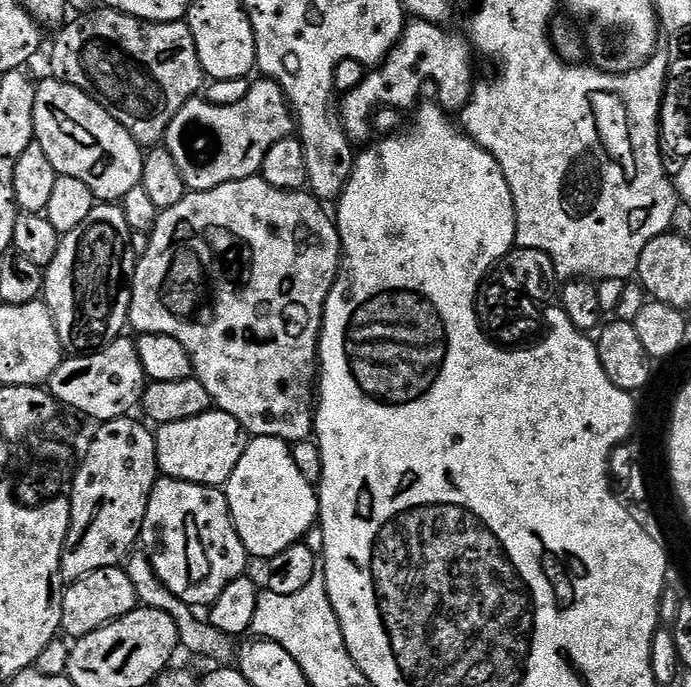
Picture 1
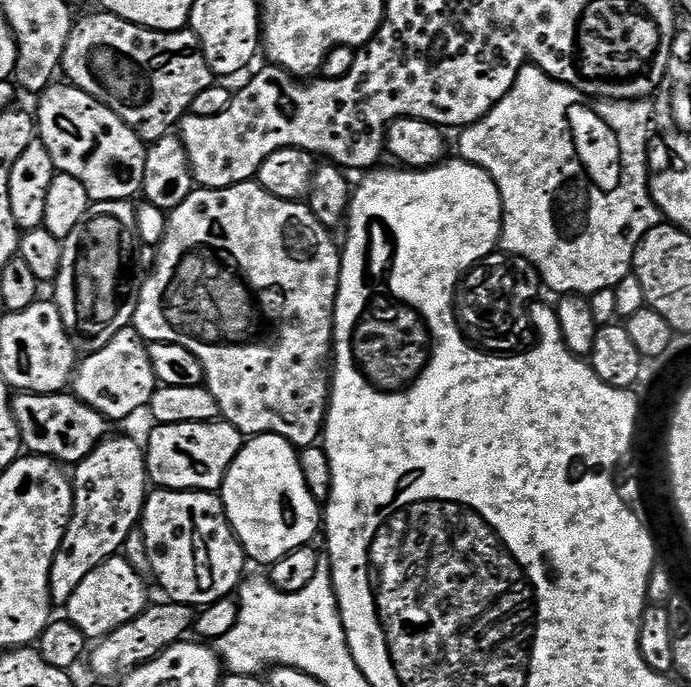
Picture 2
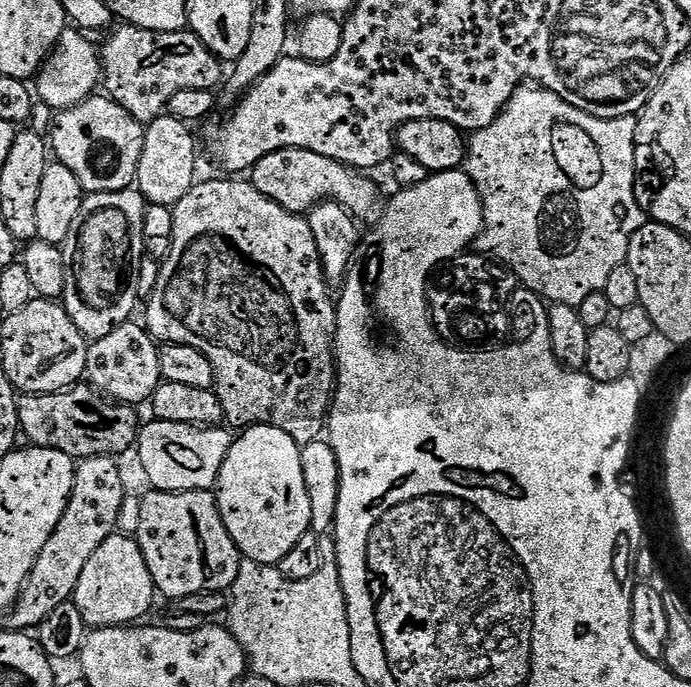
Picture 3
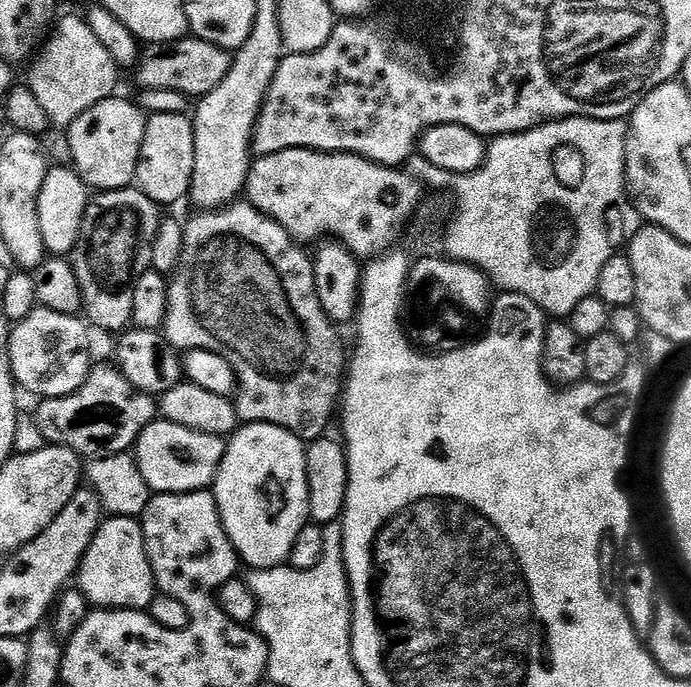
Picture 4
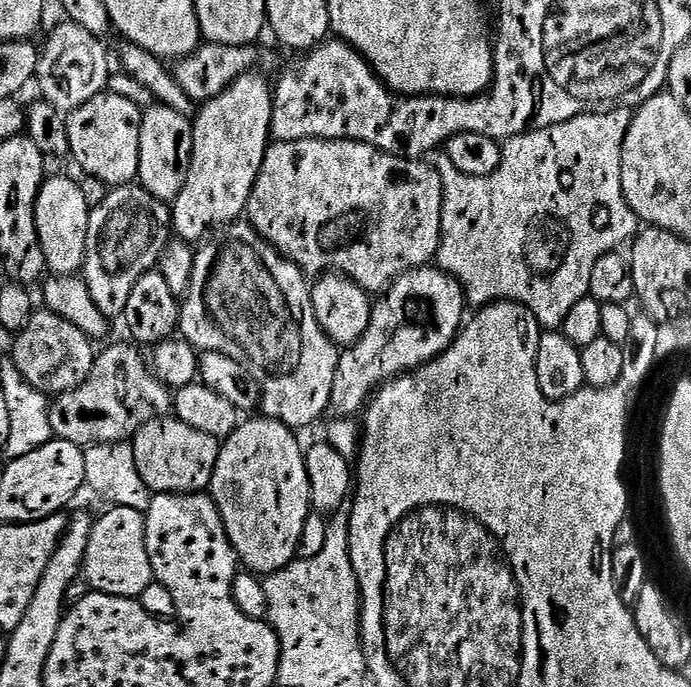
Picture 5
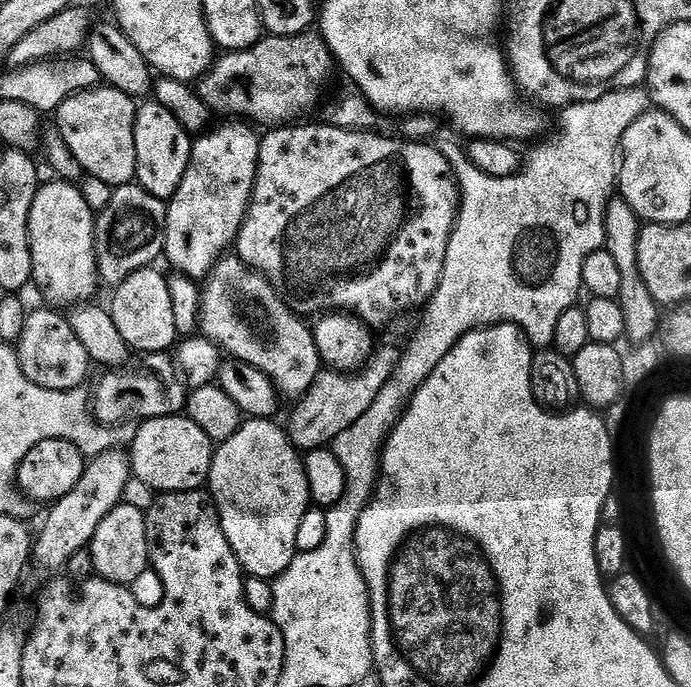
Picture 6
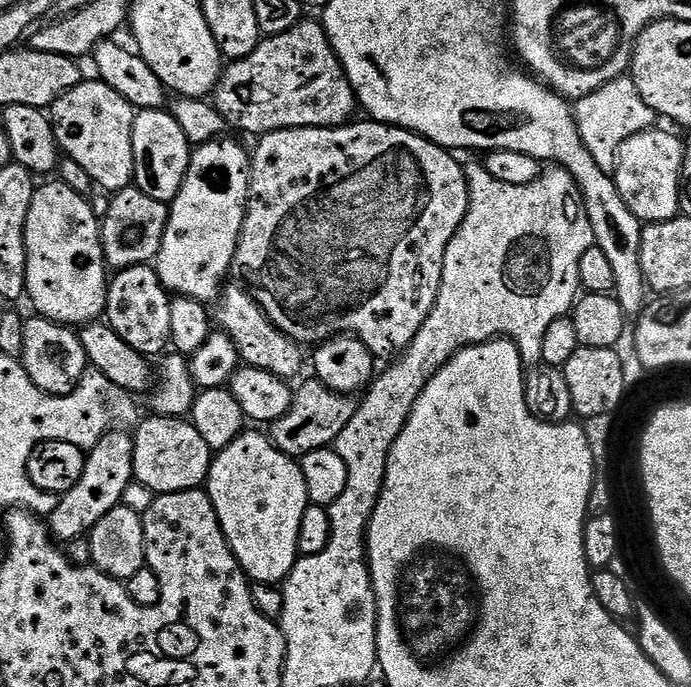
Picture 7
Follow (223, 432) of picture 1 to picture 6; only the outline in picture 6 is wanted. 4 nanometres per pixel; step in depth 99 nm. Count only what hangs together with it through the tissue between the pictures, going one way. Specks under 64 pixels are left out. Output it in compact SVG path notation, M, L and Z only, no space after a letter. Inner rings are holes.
M177 414L143 421L130 440L130 463L132 476L141 480L156 494L165 492L194 492L208 483L210 466L214 455L214 442L187 415Z

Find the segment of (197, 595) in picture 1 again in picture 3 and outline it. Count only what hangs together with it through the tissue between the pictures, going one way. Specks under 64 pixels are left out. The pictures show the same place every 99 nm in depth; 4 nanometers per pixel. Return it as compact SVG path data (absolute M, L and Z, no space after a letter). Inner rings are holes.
M148 490L141 499L141 522L134 535L140 544L142 554L146 558L146 566L150 566L152 580L156 583L157 593L161 597L169 596L172 602L186 598L199 592L224 592L231 589L234 578L238 574L238 566L242 559L236 549L234 538L226 530L220 517L220 508L211 491L206 492L158 492Z

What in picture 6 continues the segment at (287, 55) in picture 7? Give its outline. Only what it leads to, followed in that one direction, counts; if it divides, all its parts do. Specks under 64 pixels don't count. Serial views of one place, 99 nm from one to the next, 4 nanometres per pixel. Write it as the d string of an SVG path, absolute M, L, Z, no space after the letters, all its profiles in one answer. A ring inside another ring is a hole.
M312 30L300 36L268 34L252 48L244 48L241 52L225 51L223 55L198 81L202 102L206 102L209 113L221 112L224 118L247 118L257 125L268 124L264 126L288 126L299 121L299 116L311 108L316 100L316 92L323 90L328 75L334 69L334 57L328 49L328 43L323 36Z

